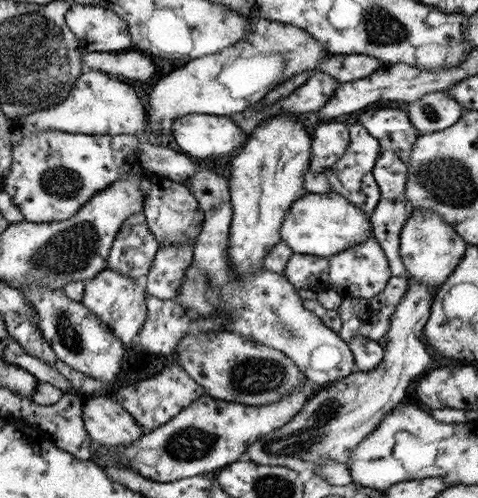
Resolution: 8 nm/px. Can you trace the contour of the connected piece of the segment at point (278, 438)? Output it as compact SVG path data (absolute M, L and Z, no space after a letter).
M407 276L407 288L405 288L403 298L389 318L390 328L386 334L387 344L384 346L384 356L381 363L372 371L354 371L350 376L345 376L325 386L323 390L317 392L308 402L305 402L302 409L295 413L287 424L283 424L283 426L263 435L263 437L259 437L257 441L243 451L238 460L265 466L283 466L297 473L303 471L314 473L314 468L322 464L325 457L333 459L334 462L346 464L353 447L357 446L359 441L365 439L377 427L379 421L383 419L383 415L392 412L393 409L401 405L411 380L429 372L427 365L430 359L424 347L422 331L427 318L429 318L433 296L431 286L415 282L413 278Z

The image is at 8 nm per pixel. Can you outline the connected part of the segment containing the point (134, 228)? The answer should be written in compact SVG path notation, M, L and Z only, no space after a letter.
M142 212L125 218L107 254L107 268L142 282L157 252L155 237L147 229Z

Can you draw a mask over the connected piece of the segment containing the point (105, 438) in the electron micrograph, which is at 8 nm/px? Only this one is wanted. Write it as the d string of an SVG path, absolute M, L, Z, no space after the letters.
M107 397L85 398L81 421L88 438L104 446L125 446L146 434L129 413Z

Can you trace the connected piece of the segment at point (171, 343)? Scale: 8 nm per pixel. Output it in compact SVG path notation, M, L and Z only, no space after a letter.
M145 294L145 320L137 333L146 353L165 356L173 352L179 340L190 331L190 320L174 298L158 299Z

